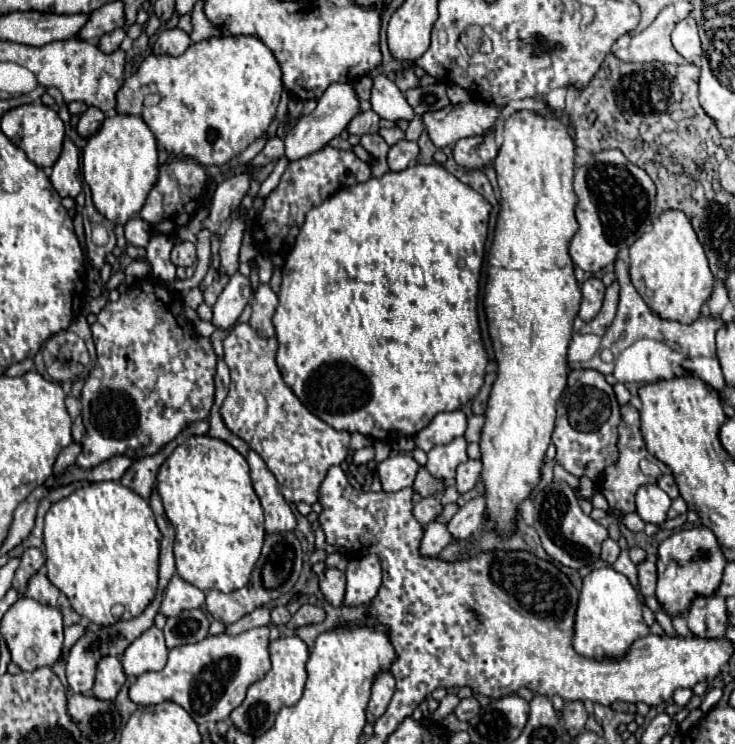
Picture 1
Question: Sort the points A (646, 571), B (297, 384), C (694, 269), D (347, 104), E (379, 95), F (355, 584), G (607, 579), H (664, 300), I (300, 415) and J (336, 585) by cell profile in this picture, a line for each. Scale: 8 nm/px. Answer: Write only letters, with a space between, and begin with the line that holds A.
A
B
C H
D
E
F
G
I
J

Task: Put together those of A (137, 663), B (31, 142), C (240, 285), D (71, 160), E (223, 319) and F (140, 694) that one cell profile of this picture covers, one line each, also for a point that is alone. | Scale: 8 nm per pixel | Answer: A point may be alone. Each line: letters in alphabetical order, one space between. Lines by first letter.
A
B
C E
D
F

